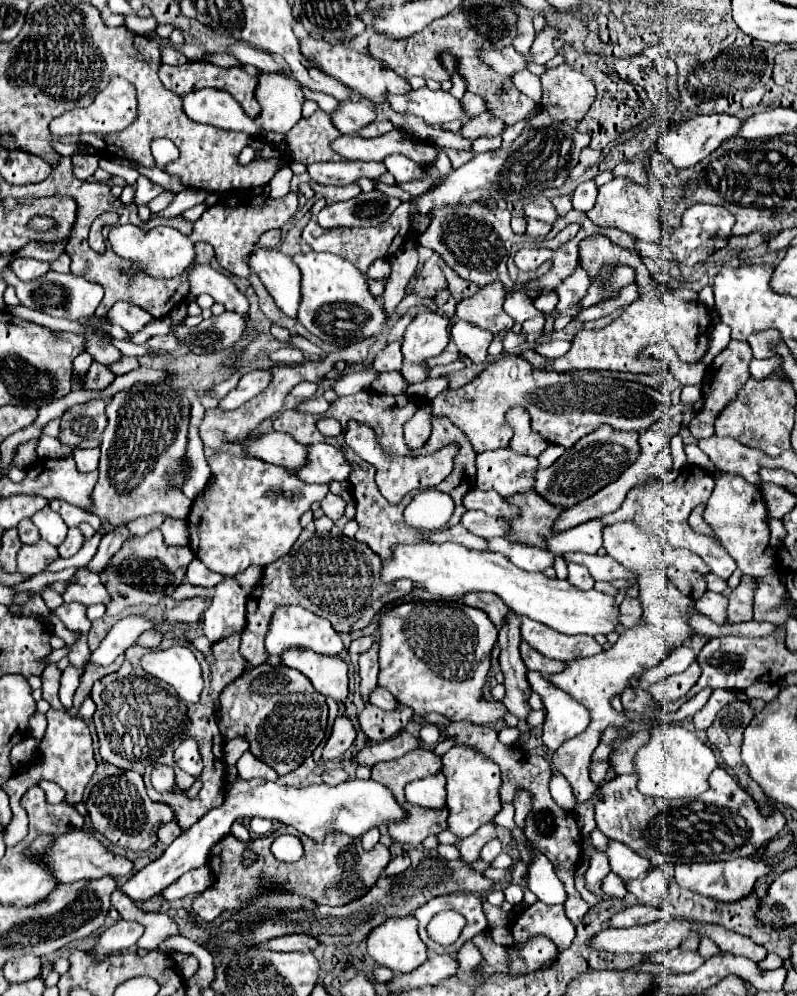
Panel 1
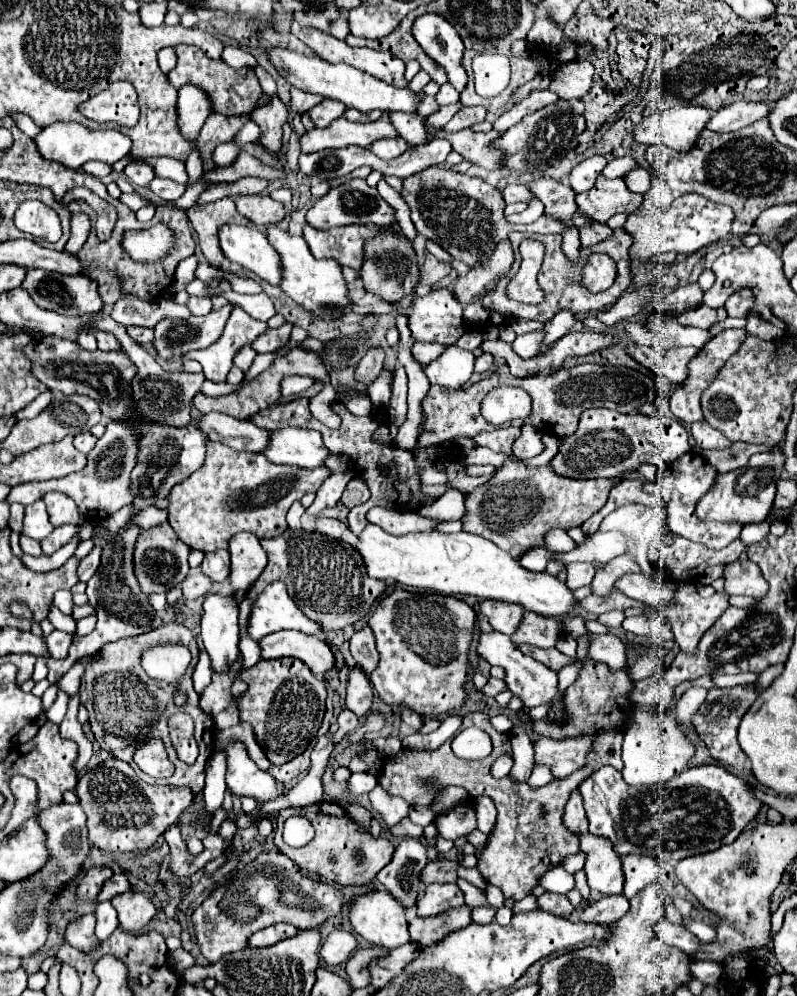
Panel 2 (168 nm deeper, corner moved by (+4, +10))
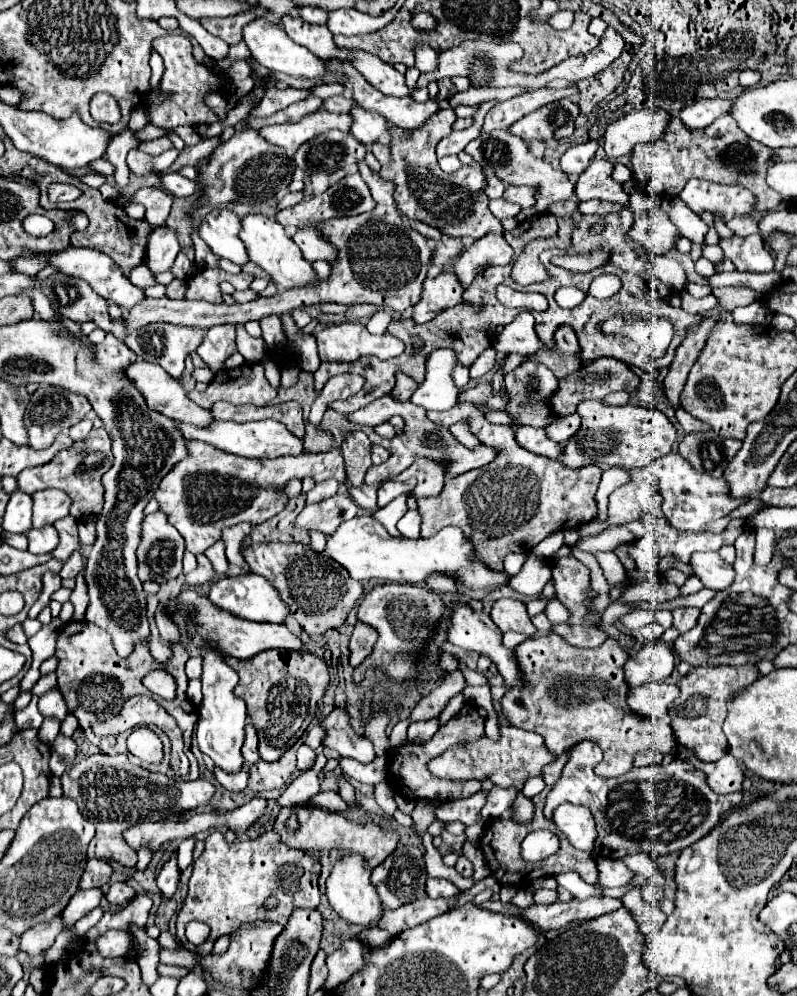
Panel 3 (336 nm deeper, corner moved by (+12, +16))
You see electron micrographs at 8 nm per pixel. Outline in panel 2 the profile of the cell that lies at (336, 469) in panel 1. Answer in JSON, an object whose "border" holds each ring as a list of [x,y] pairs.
{"border":[[[282,428],[270,432],[270,442],[262,452],[274,464],[296,464],[314,468],[324,464],[330,456],[322,436],[314,430],[304,428]]]}

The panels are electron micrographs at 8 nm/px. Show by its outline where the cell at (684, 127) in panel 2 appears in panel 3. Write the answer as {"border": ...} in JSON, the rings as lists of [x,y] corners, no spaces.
{"border":[[[662,108],[630,112],[606,128],[604,152],[610,158],[628,156],[634,144],[658,140],[666,132],[666,124],[670,124],[670,114]]]}

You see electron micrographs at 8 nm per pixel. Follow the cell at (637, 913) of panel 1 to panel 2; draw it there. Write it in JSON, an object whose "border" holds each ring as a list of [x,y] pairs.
{"border":[[[602,896],[598,902],[590,904],[588,908],[584,908],[580,912],[580,922],[588,922],[588,924],[600,924],[600,926],[608,926],[614,924],[618,918],[622,918],[620,914],[628,912],[630,902],[626,896]]]}

